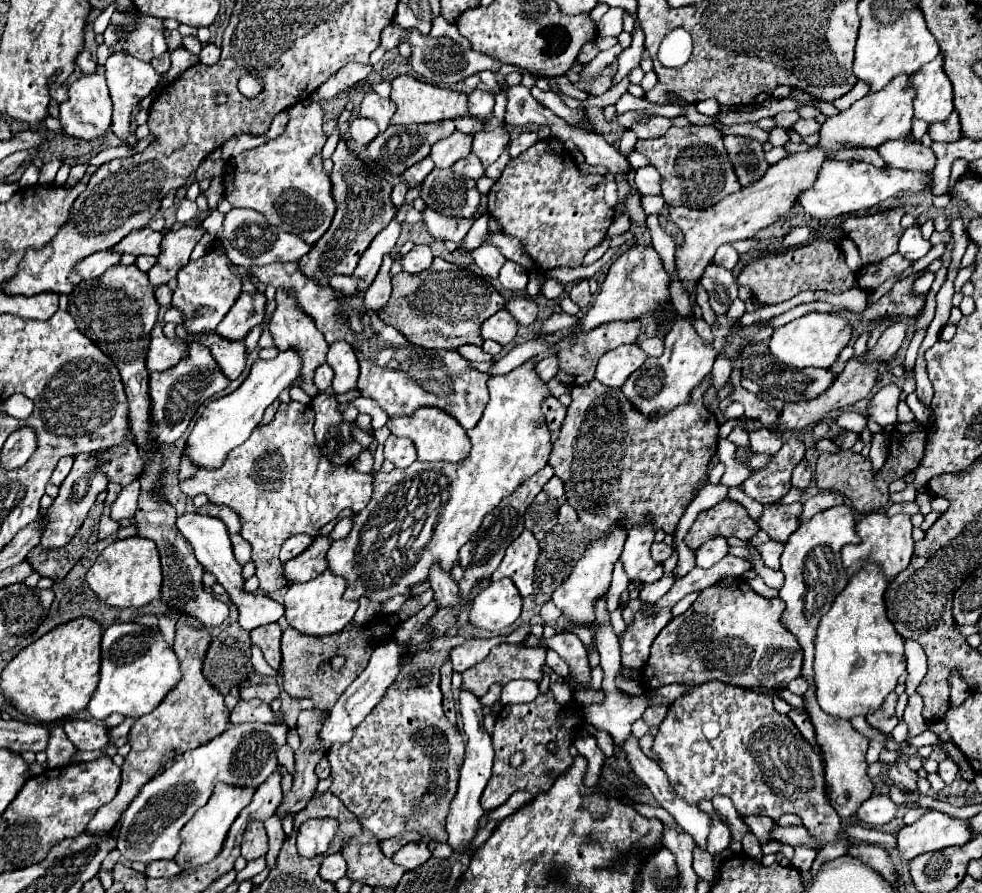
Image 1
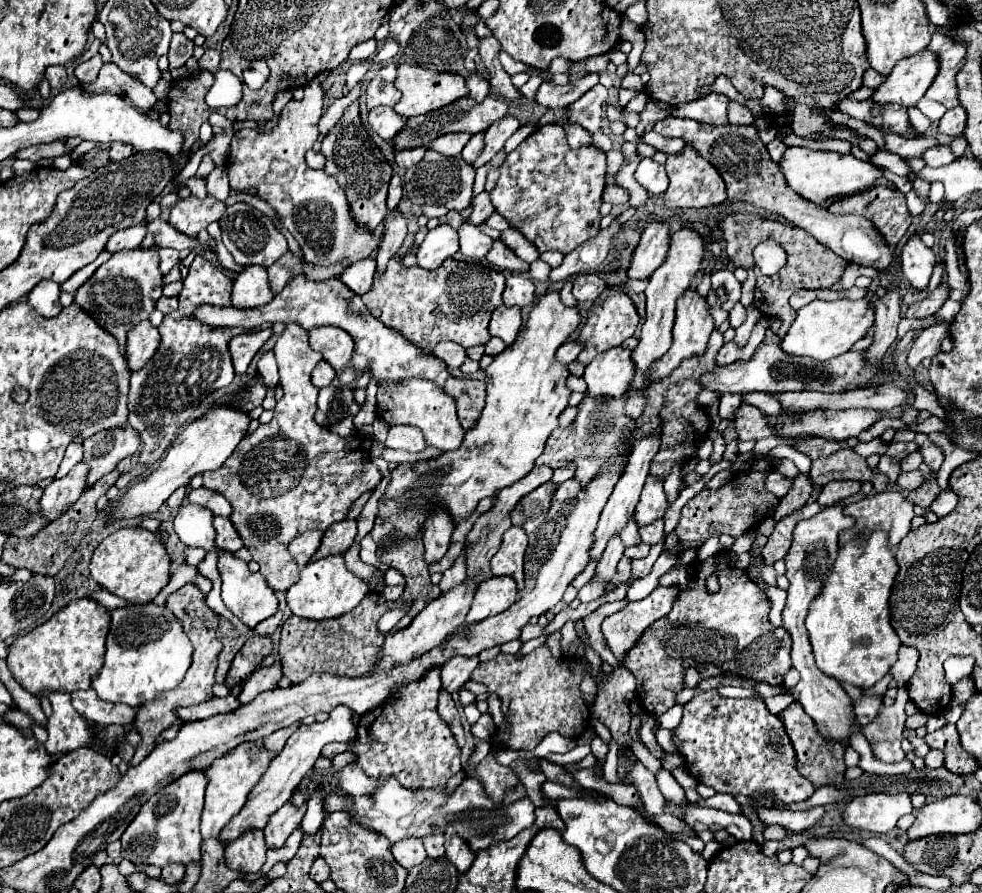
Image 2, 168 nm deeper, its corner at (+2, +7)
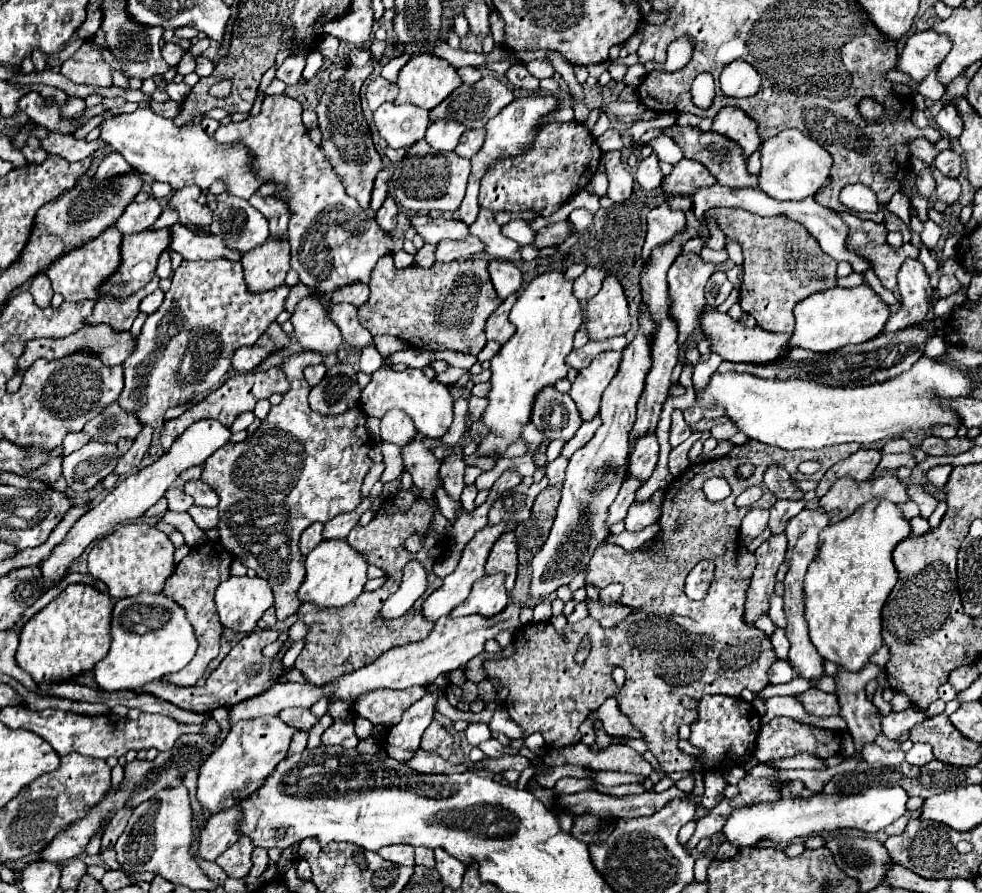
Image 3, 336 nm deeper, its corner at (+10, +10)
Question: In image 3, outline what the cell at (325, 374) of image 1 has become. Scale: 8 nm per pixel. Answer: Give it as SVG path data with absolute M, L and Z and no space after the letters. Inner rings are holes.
M317 364L317 366L307 366L305 368L305 380L309 382L309 386L317 386L321 382L321 378L325 376L327 368L323 364Z

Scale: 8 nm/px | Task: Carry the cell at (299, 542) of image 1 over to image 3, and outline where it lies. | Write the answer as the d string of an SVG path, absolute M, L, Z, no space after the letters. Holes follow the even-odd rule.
M315 522L315 524L311 524L311 526L301 534L299 548L301 548L301 552L307 556L321 540L323 540L323 524L321 524L321 522Z

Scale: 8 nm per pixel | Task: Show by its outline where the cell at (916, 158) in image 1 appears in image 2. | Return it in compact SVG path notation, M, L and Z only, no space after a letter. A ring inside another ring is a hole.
M935 145L935 147L929 147L921 159L929 165L929 167L941 167L941 165L947 165L951 161L955 161L955 155L951 153L951 149L947 145Z

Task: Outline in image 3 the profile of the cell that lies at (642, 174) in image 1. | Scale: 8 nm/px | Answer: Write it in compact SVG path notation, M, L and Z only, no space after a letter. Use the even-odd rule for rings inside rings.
M655 154L647 156L641 160L639 168L637 168L637 174L635 174L637 182L645 188L645 190L653 190L657 186L661 186L663 182L663 174L659 170L659 158Z

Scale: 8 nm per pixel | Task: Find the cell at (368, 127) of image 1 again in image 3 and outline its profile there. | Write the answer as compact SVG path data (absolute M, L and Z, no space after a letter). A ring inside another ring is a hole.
M385 102L373 114L379 134L391 148L411 148L425 136L429 126L429 112L413 104Z

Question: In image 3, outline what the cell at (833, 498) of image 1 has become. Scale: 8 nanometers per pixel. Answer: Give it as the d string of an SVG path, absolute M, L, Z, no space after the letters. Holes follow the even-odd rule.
M861 448L855 454L851 454L849 458L837 462L835 466L831 466L825 476L821 478L819 486L817 486L817 496L827 494L827 490L833 486L835 480L843 478L843 476L853 476L855 480L867 480L873 476L873 472L877 470L881 462L881 452L875 448Z

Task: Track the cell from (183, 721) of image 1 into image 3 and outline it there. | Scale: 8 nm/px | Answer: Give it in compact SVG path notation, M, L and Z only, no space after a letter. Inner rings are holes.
M203 542L201 546L193 548L179 564L177 564L177 572L167 580L163 594L167 594L169 598L173 598L177 604L181 604L187 610L187 620L193 624L197 640L199 640L199 648L195 658L177 674L169 674L165 676L167 682L173 682L177 686L195 686L197 680L203 676L207 664L219 654L219 640L221 640L221 632L223 626L219 622L217 610L215 610L215 602L213 602L213 594L215 588L229 578L229 568L233 562L233 554L229 550L225 550L219 542Z

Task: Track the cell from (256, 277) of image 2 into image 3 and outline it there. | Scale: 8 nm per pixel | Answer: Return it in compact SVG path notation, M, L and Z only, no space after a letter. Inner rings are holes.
M287 236L283 238L269 238L265 246L259 246L257 250L251 250L243 256L243 270L249 290L263 292L273 290L275 286L283 284L285 274L289 272L289 258L291 258L291 246Z

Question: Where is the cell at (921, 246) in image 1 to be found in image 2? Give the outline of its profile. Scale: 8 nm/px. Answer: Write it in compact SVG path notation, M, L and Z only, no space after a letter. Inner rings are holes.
M909 235L901 249L901 259L903 259L901 265L903 275L909 281L909 285L925 289L935 265L935 253L929 247L925 247L919 235Z

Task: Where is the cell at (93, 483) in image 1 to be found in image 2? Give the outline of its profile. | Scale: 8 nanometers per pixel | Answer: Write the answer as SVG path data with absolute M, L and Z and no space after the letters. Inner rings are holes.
M129 425L101 431L83 441L83 459L89 465L89 485L91 489L103 475L111 473L117 463L125 457L131 457L139 449L139 433Z

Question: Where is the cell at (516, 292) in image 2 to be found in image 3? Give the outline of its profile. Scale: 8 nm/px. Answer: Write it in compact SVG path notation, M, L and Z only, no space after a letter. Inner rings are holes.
M489 260L487 270L489 270L491 282L493 282L497 294L501 294L501 298L507 298L511 292L517 292L521 288L521 272L513 262Z

